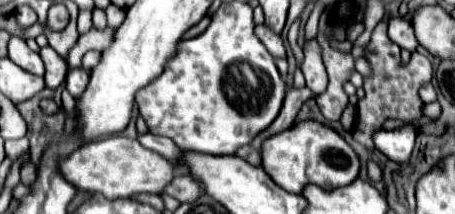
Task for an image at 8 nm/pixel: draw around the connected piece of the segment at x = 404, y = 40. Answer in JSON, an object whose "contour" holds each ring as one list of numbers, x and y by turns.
{"contour":[[390,17,390,21,388,21,388,37,396,45,400,45,402,49,416,51,416,47,418,47,412,23,406,21,406,19,402,19,402,17]]}

